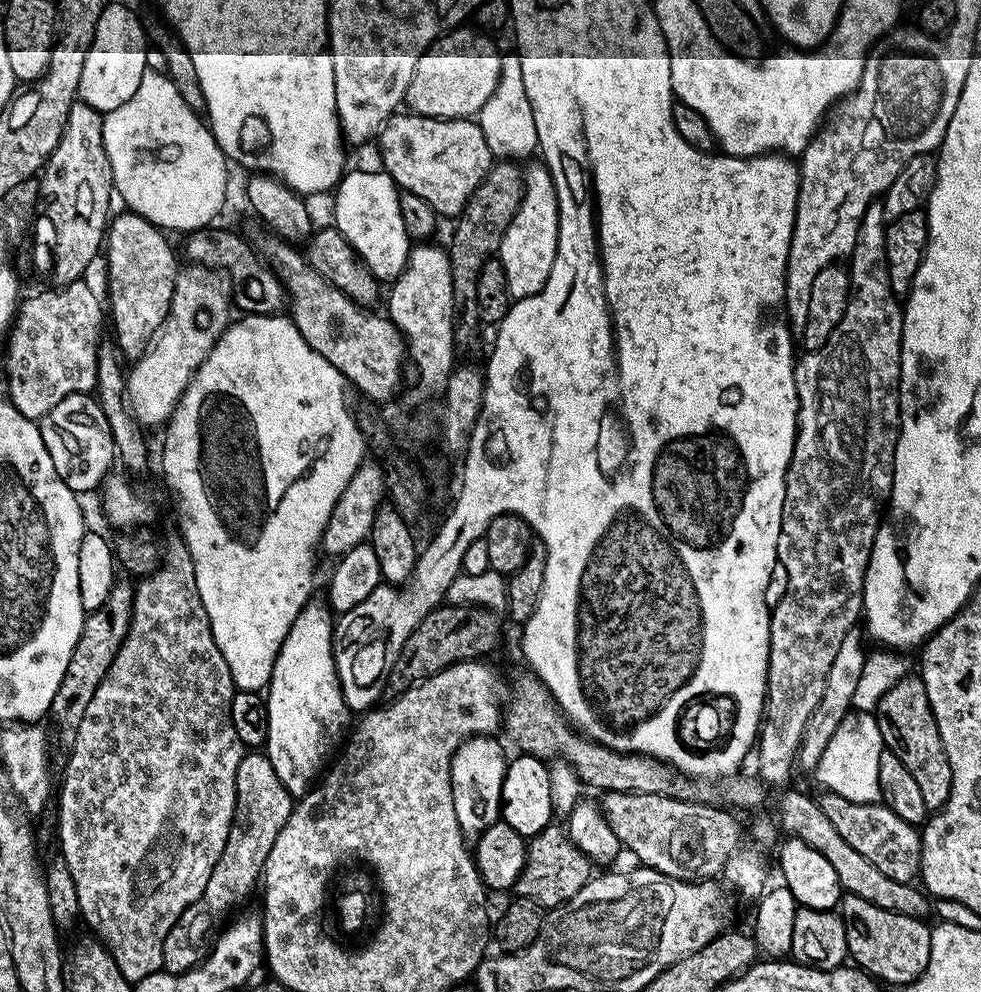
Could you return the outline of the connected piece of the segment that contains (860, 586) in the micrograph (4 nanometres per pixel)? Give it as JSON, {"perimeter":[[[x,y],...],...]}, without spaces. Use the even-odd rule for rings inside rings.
{"perimeter":[[[874,202],[866,210],[866,214],[862,214],[860,219],[860,225],[858,226],[858,238],[856,239],[856,245],[852,251],[850,257],[850,279],[852,281],[852,290],[848,294],[848,305],[846,306],[846,314],[842,314],[842,322],[838,322],[836,329],[830,334],[830,338],[820,348],[813,348],[805,351],[803,355],[797,359],[796,362],[796,393],[798,394],[798,414],[796,415],[796,441],[794,442],[794,450],[792,451],[792,461],[788,463],[788,473],[784,479],[784,509],[782,510],[782,526],[780,527],[780,533],[778,534],[778,546],[776,547],[776,559],[782,565],[786,566],[786,594],[782,594],[782,598],[778,602],[778,606],[771,609],[772,621],[770,622],[770,658],[768,659],[768,695],[766,697],[766,703],[764,705],[764,719],[760,726],[760,735],[758,737],[758,752],[760,748],[760,772],[758,776],[765,785],[771,786],[771,784],[784,784],[792,776],[792,768],[797,767],[796,756],[800,752],[800,743],[802,742],[802,734],[806,730],[806,722],[810,722],[810,714],[814,714],[814,706],[818,706],[818,702],[822,702],[822,690],[826,690],[826,674],[830,674],[830,665],[834,663],[834,657],[838,654],[838,649],[842,646],[842,638],[846,638],[846,634],[853,631],[857,627],[858,621],[862,616],[862,609],[864,606],[864,571],[868,565],[868,559],[872,553],[872,547],[874,546],[874,538],[876,532],[880,529],[880,522],[882,519],[882,513],[885,511],[886,505],[889,503],[892,495],[892,475],[894,474],[894,450],[896,449],[896,443],[900,437],[900,343],[902,342],[902,326],[904,325],[904,313],[902,311],[901,301],[898,299],[895,292],[893,292],[890,286],[890,274],[888,273],[888,263],[886,262],[886,230],[888,224],[884,218],[884,206],[883,203]]]}

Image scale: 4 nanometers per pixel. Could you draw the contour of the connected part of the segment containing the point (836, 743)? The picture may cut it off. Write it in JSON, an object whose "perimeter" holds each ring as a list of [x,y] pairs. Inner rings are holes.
{"perimeter":[[[853,710],[834,730],[834,738],[822,750],[814,779],[827,791],[840,794],[842,798],[856,803],[877,803],[880,800],[880,783],[878,782],[878,762],[881,752],[885,751],[884,739],[878,730],[878,722],[871,711]]]}

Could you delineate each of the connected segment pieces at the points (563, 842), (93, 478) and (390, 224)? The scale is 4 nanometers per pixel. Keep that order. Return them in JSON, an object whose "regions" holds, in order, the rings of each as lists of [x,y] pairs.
{"regions":[[[[547,824],[538,835],[527,841],[526,862],[514,889],[516,896],[530,898],[545,910],[554,909],[574,898],[574,894],[578,894],[578,890],[582,890],[582,886],[586,886],[594,875],[593,861],[558,824]]],[[[79,392],[69,394],[54,406],[38,422],[42,442],[46,442],[46,450],[50,450],[50,458],[54,461],[54,470],[77,494],[92,492],[101,487],[105,476],[113,471],[112,460],[117,459],[116,443],[112,441],[112,431],[106,422],[106,414],[100,408],[100,401],[95,395]]],[[[383,170],[377,172],[345,171],[334,189],[336,205],[332,208],[334,226],[372,275],[380,282],[397,280],[408,261],[410,241],[406,222],[402,222],[401,189]]]]}

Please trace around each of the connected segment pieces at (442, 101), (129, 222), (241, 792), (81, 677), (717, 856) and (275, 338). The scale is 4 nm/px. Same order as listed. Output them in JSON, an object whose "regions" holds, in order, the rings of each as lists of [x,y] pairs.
{"regions":[[[[457,26],[418,58],[408,87],[407,111],[439,120],[463,120],[480,113],[499,84],[502,52],[488,41],[491,39],[483,31],[475,31]]],[[[127,210],[121,211],[121,216],[111,221],[108,225],[106,233],[106,256],[108,252],[108,300],[106,296],[106,308],[110,313],[110,328],[116,331],[114,335],[114,343],[121,353],[125,357],[129,356],[129,361],[135,362],[139,360],[145,352],[148,351],[150,345],[153,343],[154,337],[157,332],[160,331],[164,320],[168,317],[168,311],[170,310],[170,302],[172,301],[172,295],[174,294],[174,286],[176,285],[176,273],[178,271],[178,263],[176,264],[176,252],[168,245],[169,237],[165,235],[161,229],[158,229],[147,220],[145,216],[141,216],[138,212],[130,212]]],[[[260,750],[245,751],[236,775],[236,816],[232,819],[232,829],[226,838],[226,846],[218,862],[212,867],[210,882],[206,882],[206,890],[202,890],[202,898],[198,898],[198,902],[191,904],[178,918],[170,934],[166,934],[166,942],[162,946],[163,971],[188,972],[208,955],[214,933],[229,919],[228,911],[238,907],[255,888],[257,891],[264,874],[264,863],[270,854],[270,849],[274,847],[274,838],[278,838],[278,830],[286,826],[293,807],[294,799],[282,784],[282,779],[278,778],[278,774],[274,774],[274,766],[270,766],[270,758],[267,754]]],[[[128,578],[117,579],[110,590],[110,598],[98,606],[98,610],[87,613],[80,631],[78,642],[70,654],[70,666],[66,666],[66,674],[62,674],[62,682],[58,686],[58,694],[54,694],[50,720],[56,723],[56,732],[64,746],[70,746],[76,737],[78,726],[86,714],[86,706],[90,706],[90,698],[94,698],[94,690],[106,678],[118,650],[128,637],[128,627],[132,621],[132,599],[136,593],[133,581]]],[[[606,792],[599,801],[609,828],[625,849],[628,848],[637,856],[645,868],[666,874],[679,880],[710,880],[719,877],[724,871],[726,862],[737,848],[741,847],[740,824],[731,816],[731,811],[711,804],[696,804],[693,800],[675,800],[662,794],[642,794],[641,792]]],[[[248,314],[240,319],[244,320],[238,321],[237,324],[229,323],[224,333],[216,339],[210,354],[202,362],[202,366],[198,366],[178,406],[172,411],[172,419],[166,425],[168,433],[164,436],[164,480],[172,487],[173,494],[180,499],[180,528],[184,531],[182,539],[190,550],[198,594],[202,598],[202,606],[206,606],[206,614],[210,618],[218,650],[222,650],[222,658],[226,658],[226,666],[230,666],[232,683],[242,692],[263,693],[272,677],[278,650],[302,607],[300,580],[308,576],[308,568],[304,565],[304,536],[323,537],[324,528],[332,517],[332,511],[342,490],[348,485],[350,478],[354,478],[361,464],[365,463],[366,441],[364,433],[356,423],[353,409],[348,409],[348,404],[344,401],[344,376],[337,368],[330,366],[330,362],[326,362],[326,358],[322,358],[318,350],[308,345],[291,318],[284,314]]]]}

